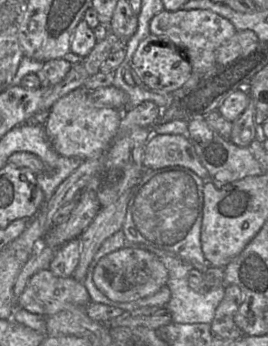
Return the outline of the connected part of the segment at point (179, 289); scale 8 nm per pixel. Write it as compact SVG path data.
M145 247L155 253L168 271L166 286L171 297L166 308L172 322L181 324L208 323L214 318L216 308L225 295L225 285L211 288L206 293L197 293L188 285L188 273L193 268L176 255L153 247Z

